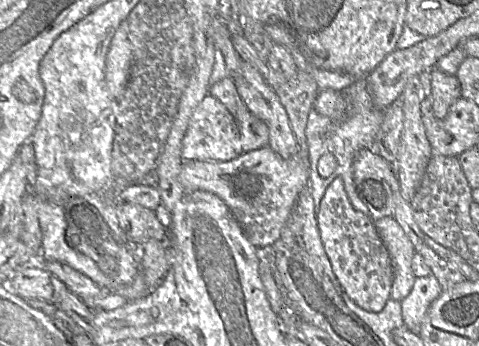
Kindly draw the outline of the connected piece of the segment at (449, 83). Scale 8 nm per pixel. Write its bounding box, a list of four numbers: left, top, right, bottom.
[431,68,461,119]

